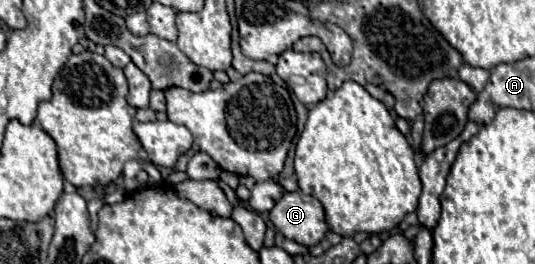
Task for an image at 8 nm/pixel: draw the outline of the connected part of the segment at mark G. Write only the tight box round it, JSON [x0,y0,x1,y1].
[269,192,329,248]

